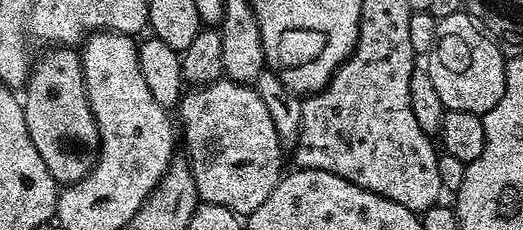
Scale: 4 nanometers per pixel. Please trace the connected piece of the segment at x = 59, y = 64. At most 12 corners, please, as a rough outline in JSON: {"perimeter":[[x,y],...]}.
{"perimeter":[[44,51],[21,99],[49,174],[66,186],[99,159],[80,53]]}

